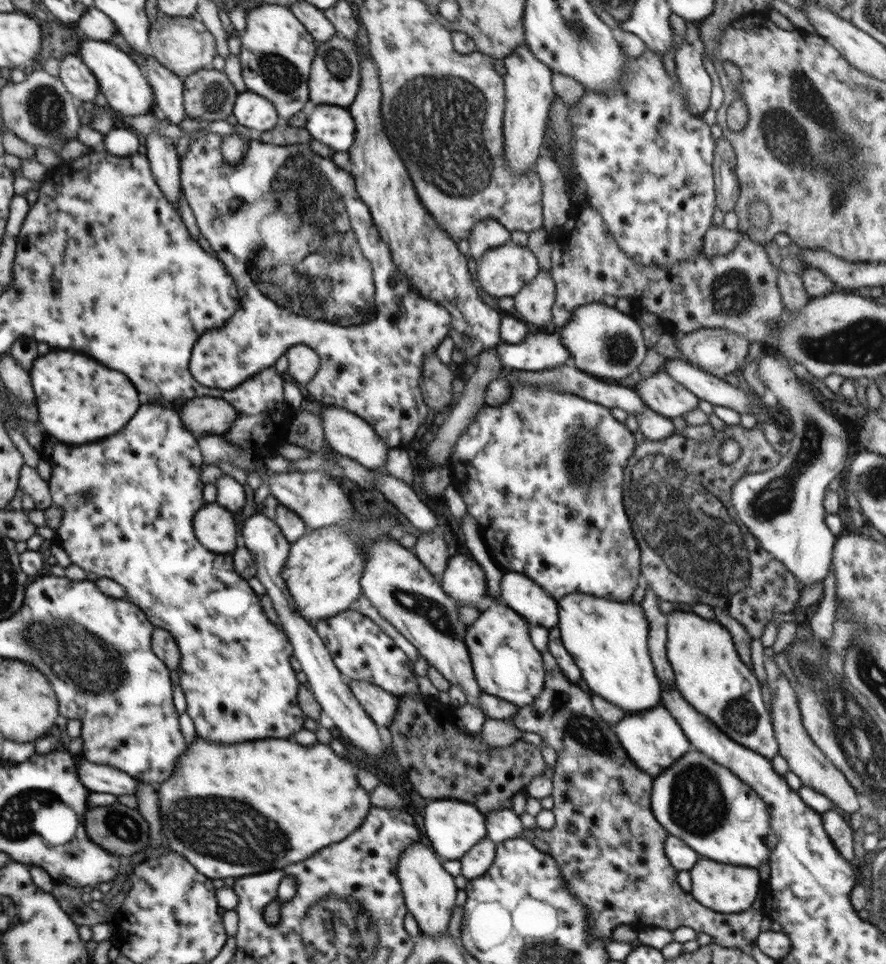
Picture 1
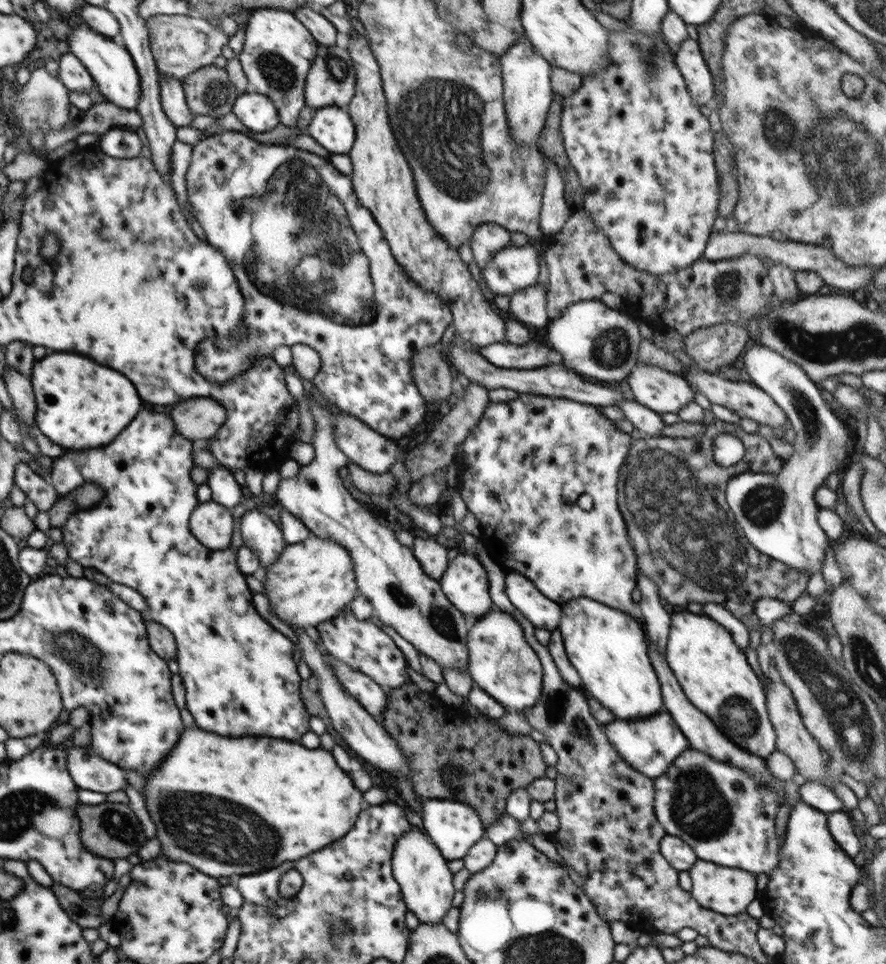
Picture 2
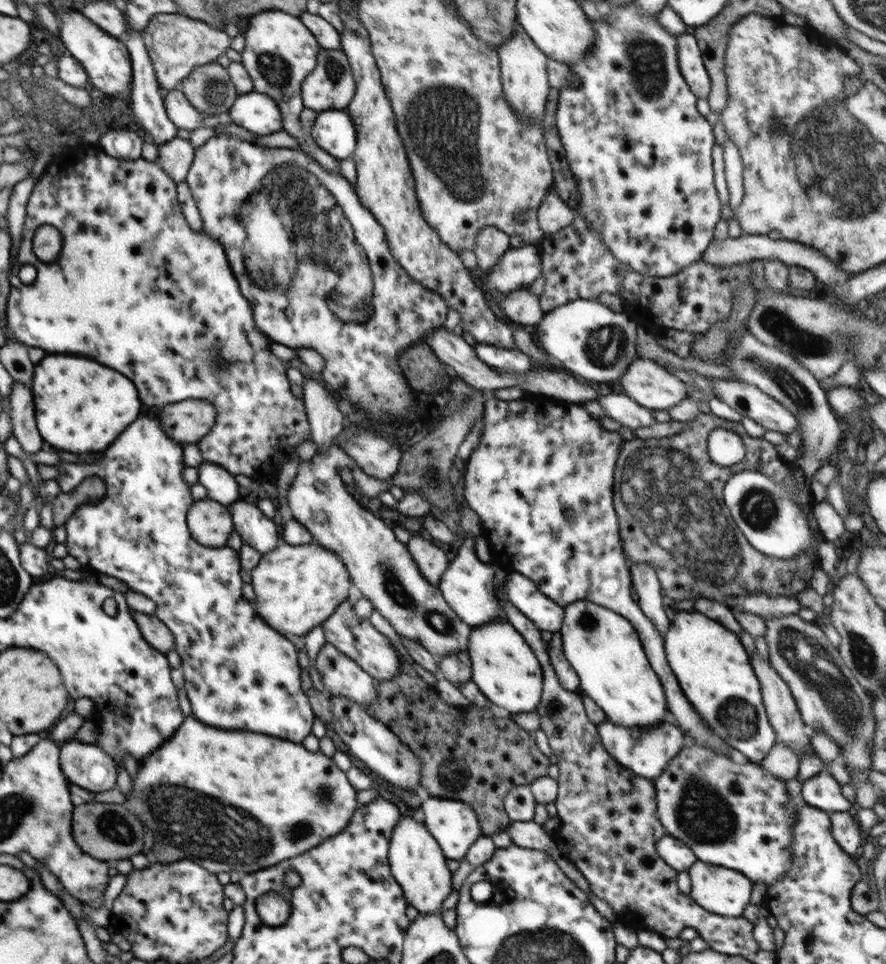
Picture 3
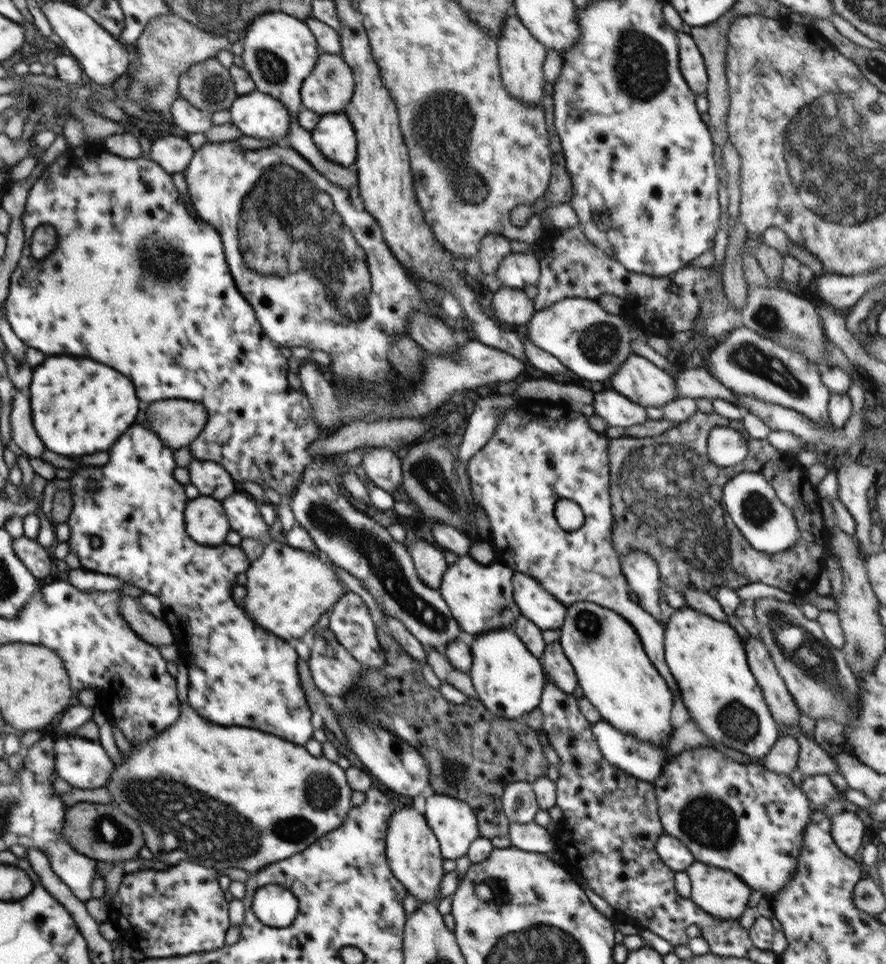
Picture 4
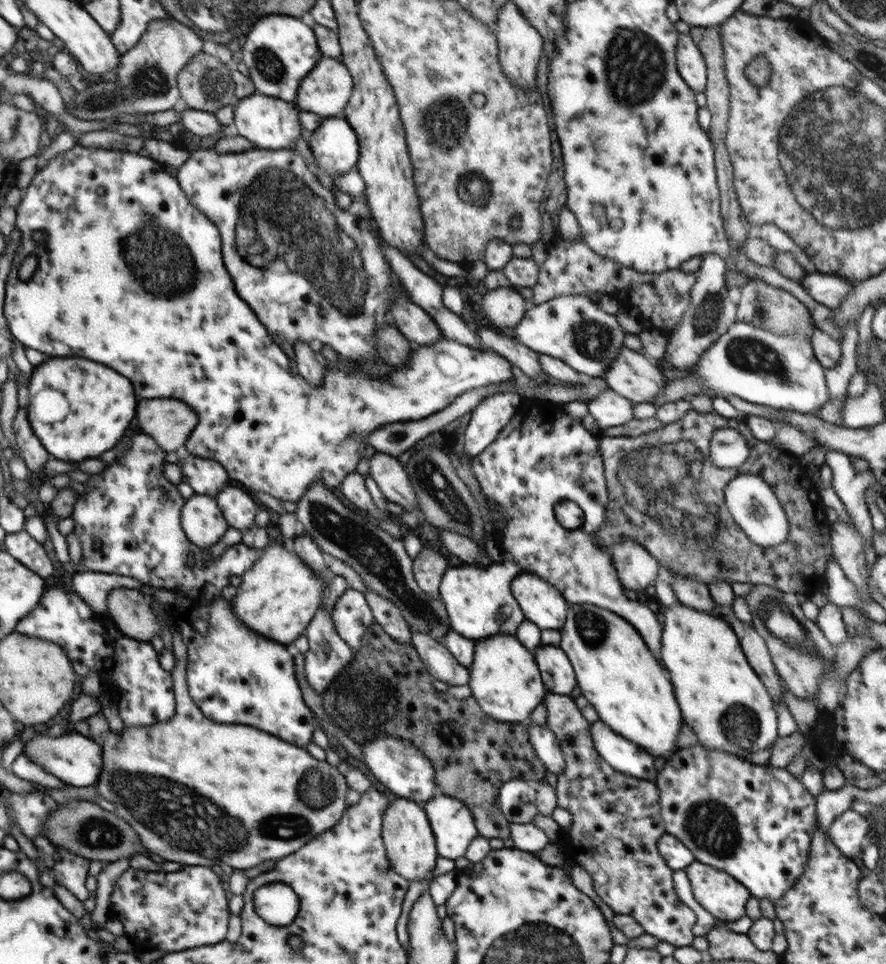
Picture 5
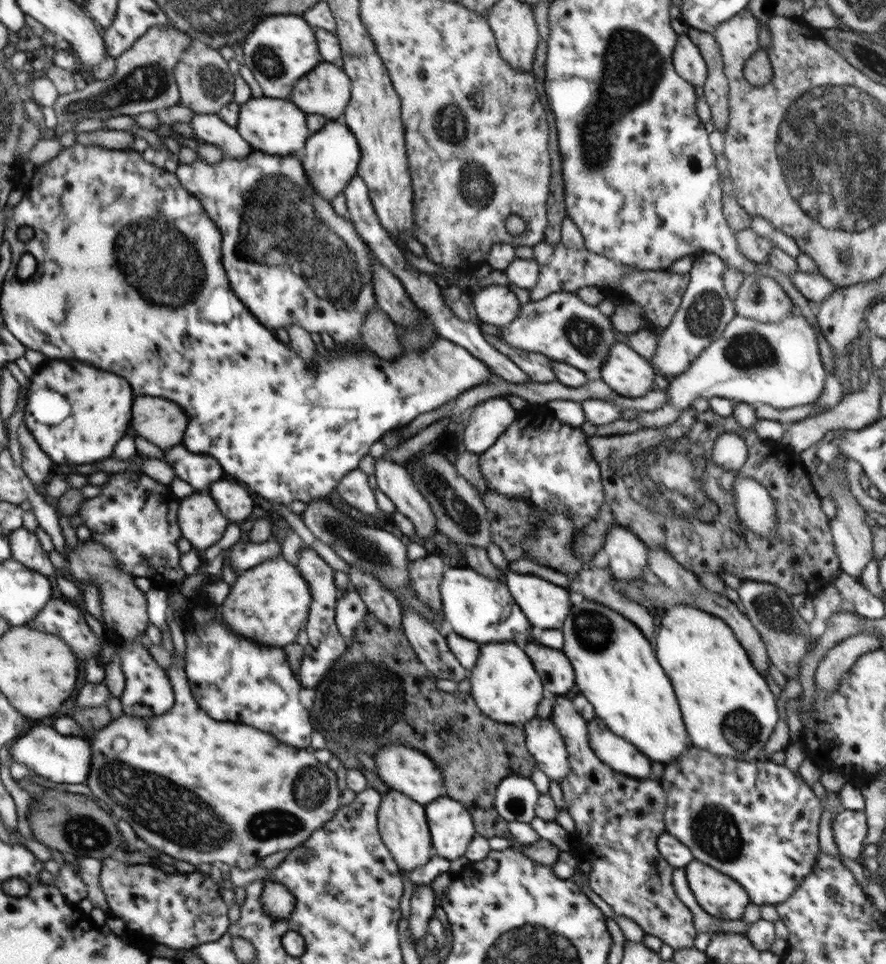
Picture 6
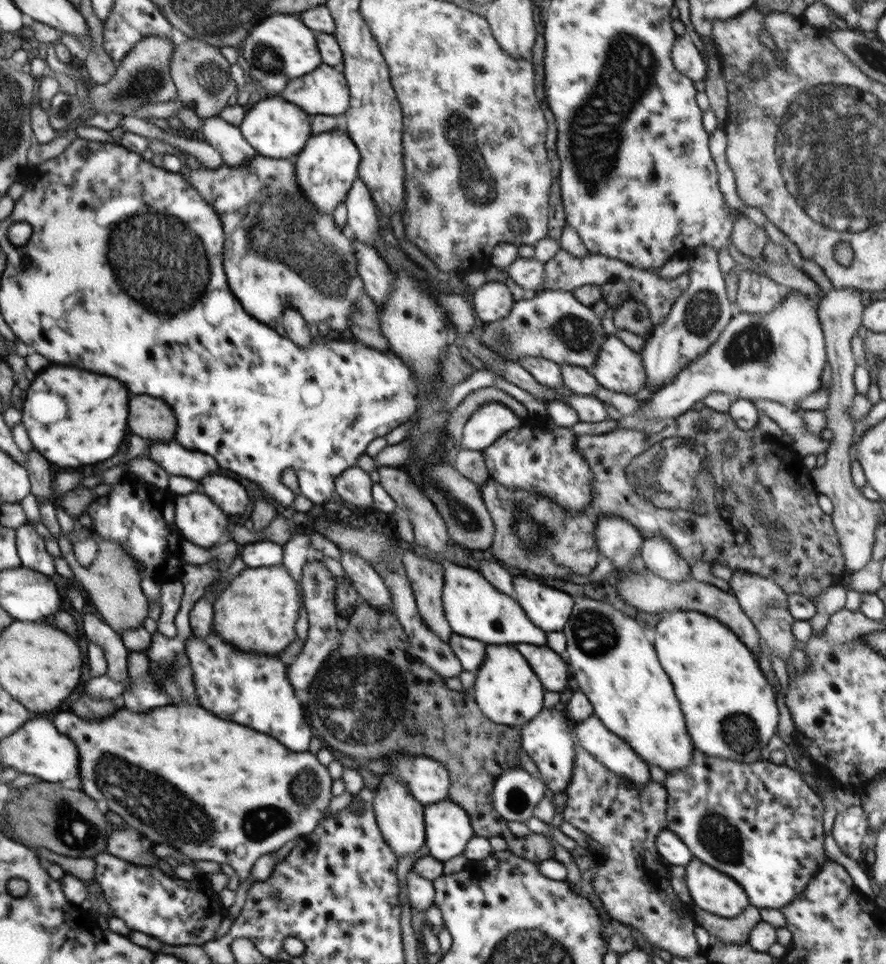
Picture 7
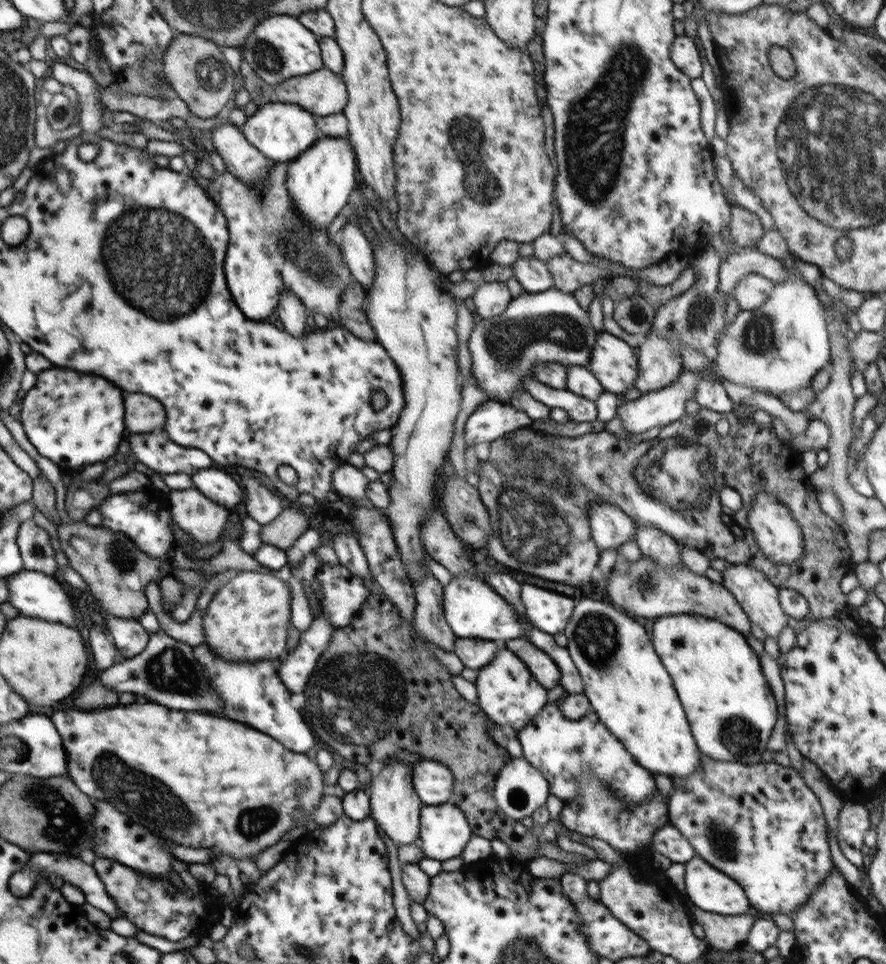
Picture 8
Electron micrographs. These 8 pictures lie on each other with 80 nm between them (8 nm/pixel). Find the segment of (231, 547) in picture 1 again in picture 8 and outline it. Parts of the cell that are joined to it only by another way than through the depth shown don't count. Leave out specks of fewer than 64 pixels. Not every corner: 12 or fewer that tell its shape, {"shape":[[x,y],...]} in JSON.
{"shape":[[198,489],[172,490],[174,523],[197,542],[218,543],[229,509]]}

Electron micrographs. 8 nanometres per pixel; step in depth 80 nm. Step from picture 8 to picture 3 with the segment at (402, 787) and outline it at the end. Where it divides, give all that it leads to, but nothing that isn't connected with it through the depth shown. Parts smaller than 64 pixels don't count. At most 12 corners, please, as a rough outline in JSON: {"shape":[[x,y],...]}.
{"shape":[[400,816],[388,864],[407,904],[436,914],[454,891],[420,818]]}

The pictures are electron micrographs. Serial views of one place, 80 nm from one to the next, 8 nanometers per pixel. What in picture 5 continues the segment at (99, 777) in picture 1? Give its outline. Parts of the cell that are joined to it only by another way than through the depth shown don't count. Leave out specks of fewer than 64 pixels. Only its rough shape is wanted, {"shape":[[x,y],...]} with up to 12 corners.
{"shape":[[30,734],[22,754],[66,786],[96,786],[100,744]]}

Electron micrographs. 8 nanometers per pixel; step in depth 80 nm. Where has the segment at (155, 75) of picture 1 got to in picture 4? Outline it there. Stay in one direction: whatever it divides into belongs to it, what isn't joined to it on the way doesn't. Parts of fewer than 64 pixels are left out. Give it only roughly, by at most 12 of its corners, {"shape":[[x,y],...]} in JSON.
{"shape":[[184,97],[172,101],[168,115],[186,134],[206,133],[211,114]]}

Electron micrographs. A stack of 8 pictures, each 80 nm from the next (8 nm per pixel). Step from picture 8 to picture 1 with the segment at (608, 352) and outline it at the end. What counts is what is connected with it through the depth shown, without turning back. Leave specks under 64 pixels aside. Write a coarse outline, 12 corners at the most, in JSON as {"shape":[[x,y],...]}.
{"shape":[[662,370],[634,389],[670,420],[699,408],[698,396]]}

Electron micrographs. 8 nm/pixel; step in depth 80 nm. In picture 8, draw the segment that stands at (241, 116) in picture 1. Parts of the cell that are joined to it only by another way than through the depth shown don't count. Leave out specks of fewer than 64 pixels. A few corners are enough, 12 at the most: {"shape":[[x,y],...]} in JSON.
{"shape":[[270,101],[243,136],[275,163],[291,162],[321,133],[301,106]]}

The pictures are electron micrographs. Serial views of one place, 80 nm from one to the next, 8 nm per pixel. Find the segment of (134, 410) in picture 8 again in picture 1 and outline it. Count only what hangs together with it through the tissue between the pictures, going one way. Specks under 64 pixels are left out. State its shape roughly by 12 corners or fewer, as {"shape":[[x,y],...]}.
{"shape":[[219,396],[190,399],[178,414],[196,438],[228,433],[234,406]]}

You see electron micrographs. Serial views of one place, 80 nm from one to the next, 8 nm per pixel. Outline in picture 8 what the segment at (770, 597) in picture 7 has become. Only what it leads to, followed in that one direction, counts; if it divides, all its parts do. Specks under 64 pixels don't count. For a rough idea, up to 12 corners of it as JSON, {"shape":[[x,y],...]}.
{"shape":[[735,561],[722,585],[748,619],[778,641],[789,617],[779,588],[763,572]]}

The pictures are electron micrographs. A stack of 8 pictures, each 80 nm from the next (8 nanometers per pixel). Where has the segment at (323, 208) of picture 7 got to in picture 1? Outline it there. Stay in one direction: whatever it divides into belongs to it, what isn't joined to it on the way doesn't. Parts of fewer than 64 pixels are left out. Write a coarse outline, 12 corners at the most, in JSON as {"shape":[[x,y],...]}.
{"shape":[[318,105],[305,128],[335,152],[355,140],[348,108]]}

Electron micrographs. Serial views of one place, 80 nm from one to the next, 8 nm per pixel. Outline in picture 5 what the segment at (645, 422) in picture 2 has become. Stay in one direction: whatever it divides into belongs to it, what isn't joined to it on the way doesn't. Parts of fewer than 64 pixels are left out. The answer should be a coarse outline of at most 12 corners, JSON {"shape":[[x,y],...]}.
{"shape":[[608,388],[587,403],[598,430],[634,419],[630,400]]}

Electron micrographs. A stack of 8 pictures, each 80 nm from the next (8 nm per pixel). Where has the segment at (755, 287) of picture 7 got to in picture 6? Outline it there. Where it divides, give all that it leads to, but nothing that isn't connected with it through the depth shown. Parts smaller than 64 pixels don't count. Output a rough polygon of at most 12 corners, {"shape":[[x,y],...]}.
{"shape":[[745,273],[738,316],[780,322],[797,307],[771,278]]}

